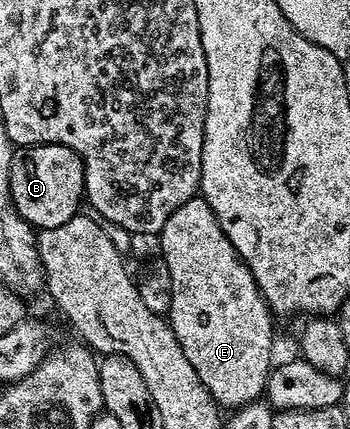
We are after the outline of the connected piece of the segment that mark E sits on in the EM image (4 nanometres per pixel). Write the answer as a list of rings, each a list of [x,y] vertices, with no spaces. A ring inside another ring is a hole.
[[[197,194],[187,200],[166,222],[158,234],[162,261],[169,268],[172,283],[172,304],[167,317],[170,326],[186,354],[190,366],[202,378],[206,390],[224,410],[235,410],[243,404],[255,404],[265,395],[268,374],[274,367],[272,360],[272,320],[274,313],[265,302],[254,274],[236,253],[236,248],[226,238],[222,226],[216,220],[214,210]]]

